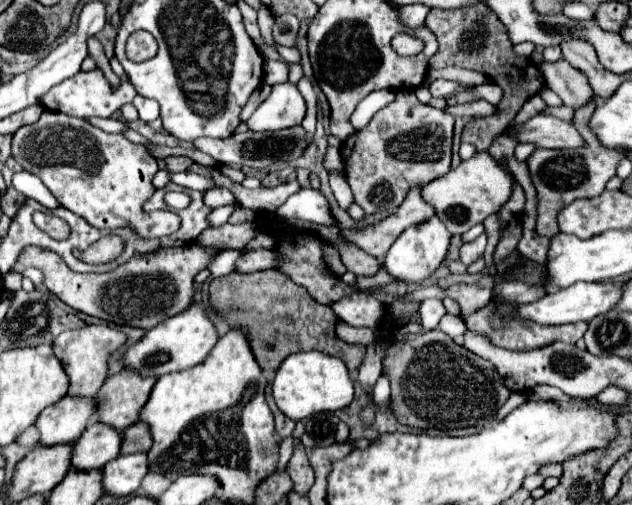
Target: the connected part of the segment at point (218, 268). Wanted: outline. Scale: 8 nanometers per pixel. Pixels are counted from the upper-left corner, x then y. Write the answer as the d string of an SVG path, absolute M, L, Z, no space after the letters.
M226 250L226 252L218 254L218 256L210 262L208 270L212 272L212 276L228 276L228 274L232 274L232 272L236 270L236 260L238 260L242 254L244 254L242 250Z

